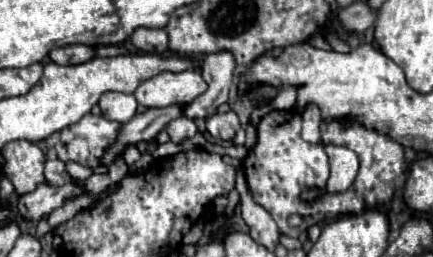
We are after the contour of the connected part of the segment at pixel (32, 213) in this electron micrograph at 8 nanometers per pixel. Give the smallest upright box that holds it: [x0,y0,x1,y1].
[18,181,86,221]

